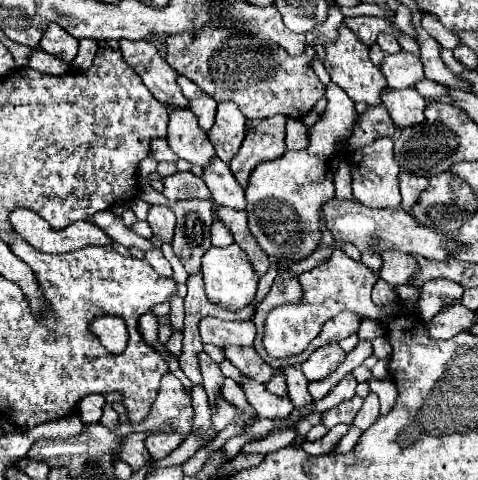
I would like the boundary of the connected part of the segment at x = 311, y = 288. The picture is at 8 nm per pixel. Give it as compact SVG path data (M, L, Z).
M334 250L326 262L318 264L310 272L300 274L298 278L302 284L302 300L298 304L280 304L266 318L262 342L270 356L286 358L304 352L312 338L318 336L324 322L342 310L356 312L362 318L380 320L382 308L370 300L370 292L378 276L372 276L372 272L368 272L368 268L364 268L362 262L354 262L342 250Z

